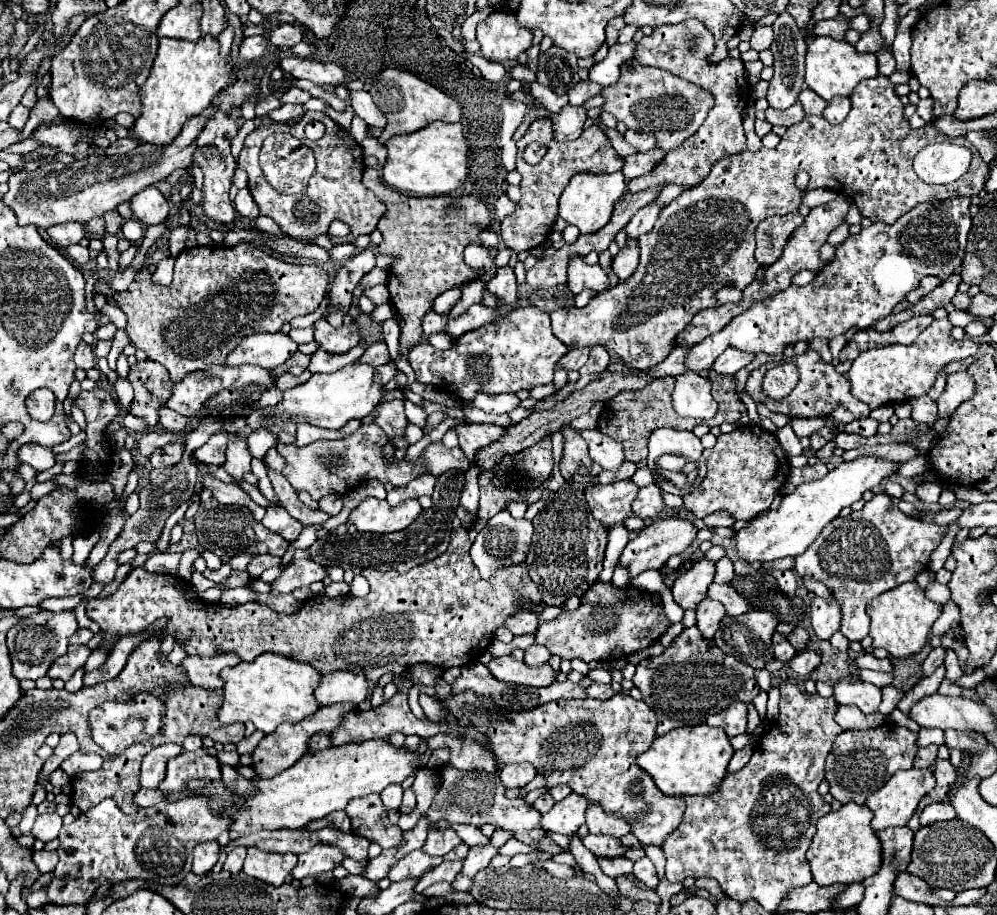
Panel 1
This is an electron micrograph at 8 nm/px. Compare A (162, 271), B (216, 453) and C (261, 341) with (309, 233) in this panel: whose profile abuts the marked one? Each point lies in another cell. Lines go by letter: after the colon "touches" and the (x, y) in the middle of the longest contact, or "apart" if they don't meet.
A: apart
B: apart
C: apart

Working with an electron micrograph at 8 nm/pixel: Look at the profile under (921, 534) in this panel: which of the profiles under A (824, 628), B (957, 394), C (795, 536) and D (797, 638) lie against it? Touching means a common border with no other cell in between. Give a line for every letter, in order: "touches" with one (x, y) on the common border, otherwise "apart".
A: touches (839, 611)
B: apart
C: touches (817, 535)
D: apart

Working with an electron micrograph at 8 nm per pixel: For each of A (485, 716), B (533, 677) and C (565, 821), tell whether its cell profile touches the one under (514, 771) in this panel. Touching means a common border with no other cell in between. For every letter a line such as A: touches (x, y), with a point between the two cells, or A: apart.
A: touches (521, 762)
B: apart
C: apart

